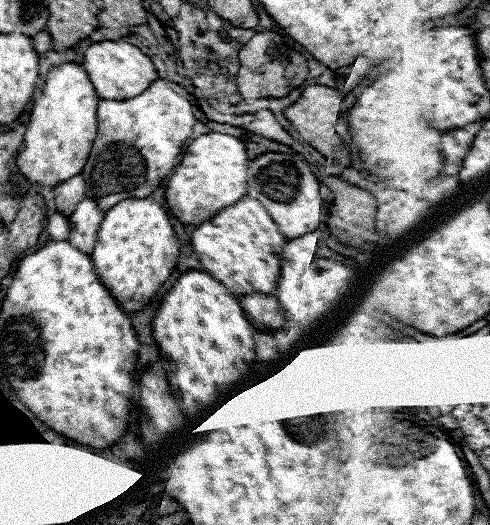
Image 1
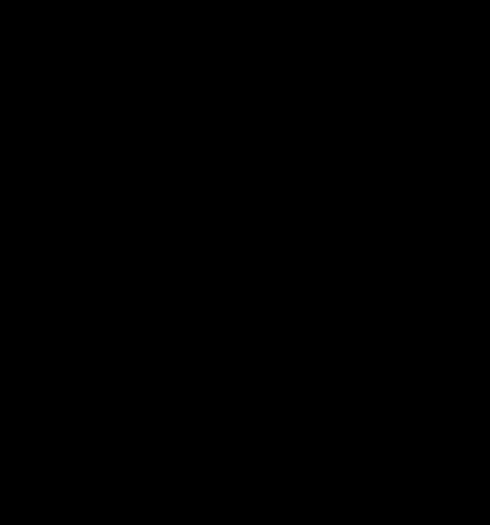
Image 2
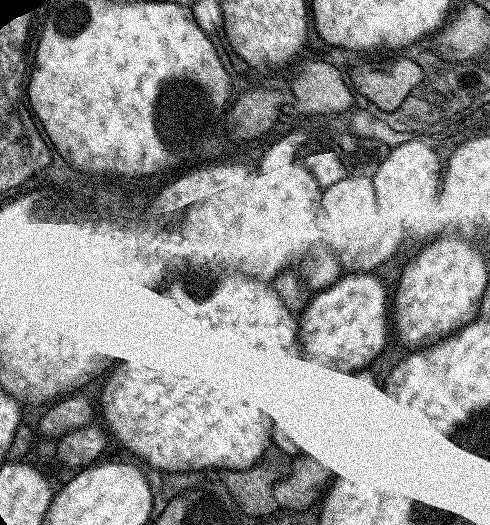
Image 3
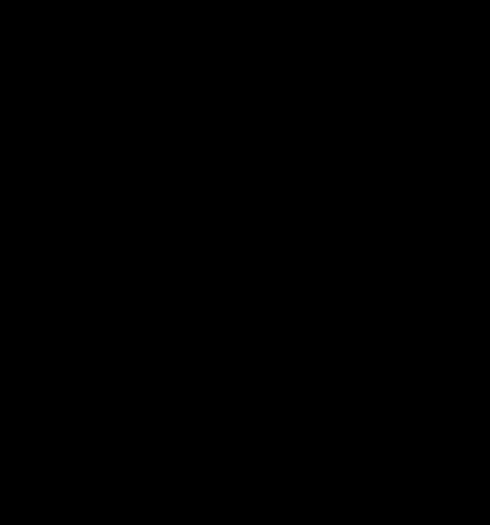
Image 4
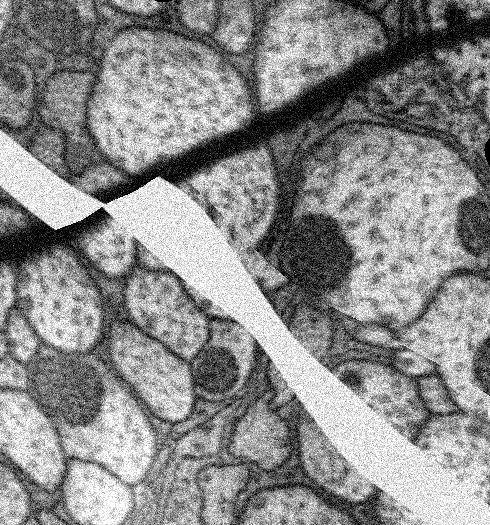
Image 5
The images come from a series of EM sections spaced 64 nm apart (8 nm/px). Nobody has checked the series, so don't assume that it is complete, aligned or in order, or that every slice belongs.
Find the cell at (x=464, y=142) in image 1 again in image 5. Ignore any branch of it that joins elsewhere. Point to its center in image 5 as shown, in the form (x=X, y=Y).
(x=438, y=401)

